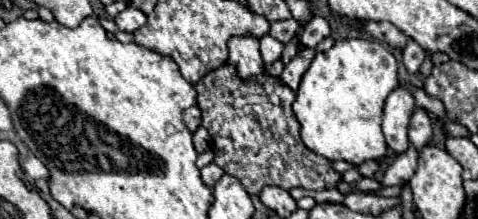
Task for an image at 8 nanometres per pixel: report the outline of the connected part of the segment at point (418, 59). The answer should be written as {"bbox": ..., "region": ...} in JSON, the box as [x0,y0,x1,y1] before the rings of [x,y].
{"bbox":[402,40,426,74],"region":[[[408,40],[408,44],[402,48],[402,62],[406,66],[406,70],[410,74],[418,74],[420,70],[420,64],[424,62],[424,56],[426,52],[420,48],[420,44],[416,44],[416,40]]]}

